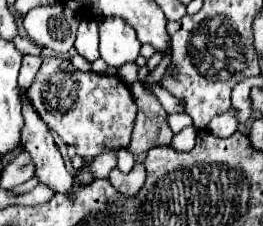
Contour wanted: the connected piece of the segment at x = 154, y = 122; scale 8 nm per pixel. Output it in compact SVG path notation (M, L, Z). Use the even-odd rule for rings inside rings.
M140 82L130 84L130 90L138 104L138 118L128 150L138 156L154 146L168 146L172 132L166 124L166 112L160 102L146 88L142 88Z

